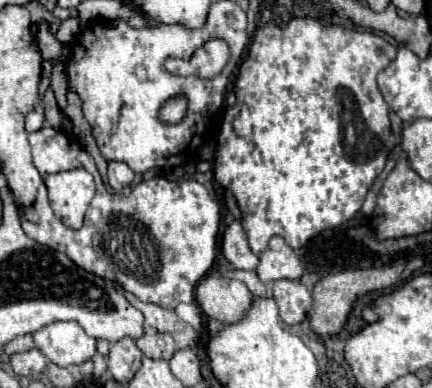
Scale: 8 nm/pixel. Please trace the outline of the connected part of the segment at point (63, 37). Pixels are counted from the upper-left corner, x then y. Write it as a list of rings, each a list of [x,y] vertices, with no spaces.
[[[68,17],[62,21],[62,25],[58,27],[58,33],[56,33],[56,39],[58,41],[74,41],[76,35],[80,33],[82,29],[82,23],[78,17]]]

